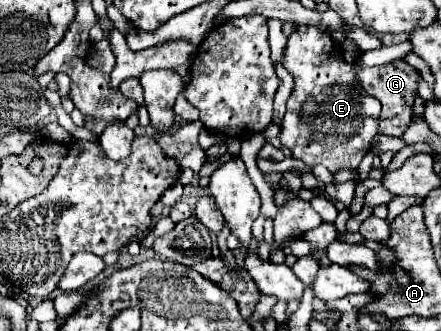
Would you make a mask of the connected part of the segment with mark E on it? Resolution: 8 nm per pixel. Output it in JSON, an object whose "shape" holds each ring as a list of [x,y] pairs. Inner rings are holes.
{"shape":[[[304,24],[288,38],[282,64],[294,76],[294,90],[282,120],[282,144],[308,166],[322,164],[330,172],[356,170],[372,150],[380,116],[380,102],[366,94],[356,78],[358,64],[344,60],[342,48],[330,34]]]}

